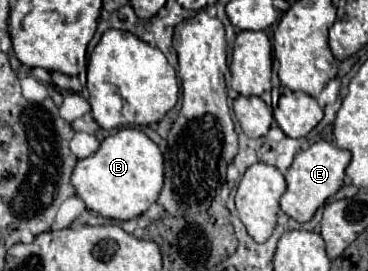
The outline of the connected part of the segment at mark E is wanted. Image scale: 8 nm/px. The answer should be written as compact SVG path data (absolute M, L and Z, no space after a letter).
M326 140L314 142L306 150L300 150L296 154L292 166L284 174L288 188L286 188L284 196L280 198L282 212L286 212L290 218L294 218L298 222L308 222L314 216L316 208L326 204L326 200L340 190L348 162L350 162L348 150L342 150L342 148L338 148Z

